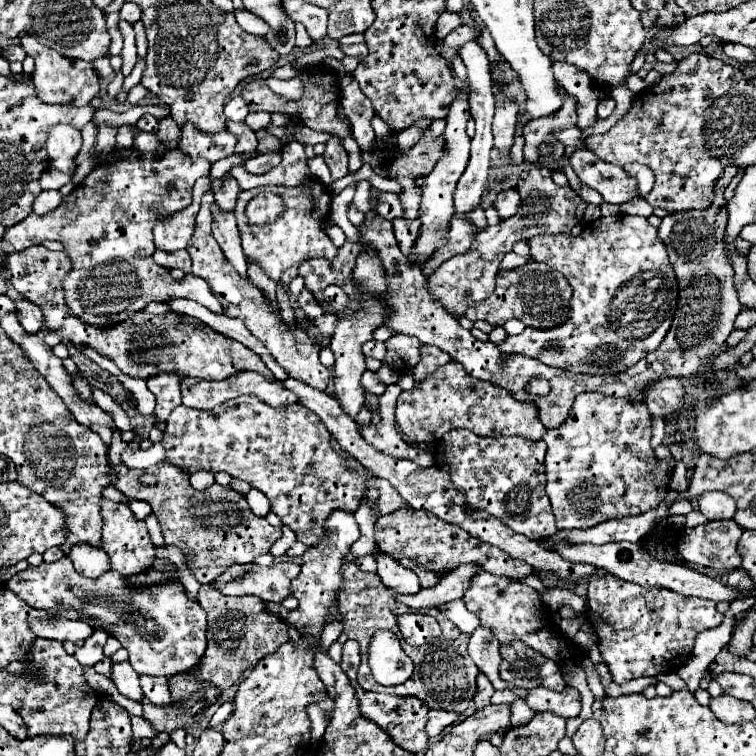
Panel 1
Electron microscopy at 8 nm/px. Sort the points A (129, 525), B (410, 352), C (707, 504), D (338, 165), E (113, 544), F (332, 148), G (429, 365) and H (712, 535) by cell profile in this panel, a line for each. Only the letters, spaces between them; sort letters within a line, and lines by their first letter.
A E
B
C
D F
G
H

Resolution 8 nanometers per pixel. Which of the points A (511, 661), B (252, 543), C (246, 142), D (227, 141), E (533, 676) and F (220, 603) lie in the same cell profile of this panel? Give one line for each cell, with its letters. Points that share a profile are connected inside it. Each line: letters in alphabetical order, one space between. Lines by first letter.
A E
B
C
D
F

